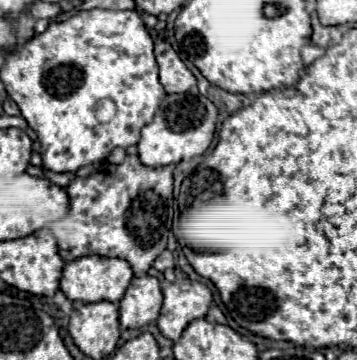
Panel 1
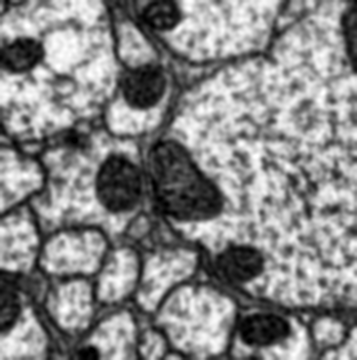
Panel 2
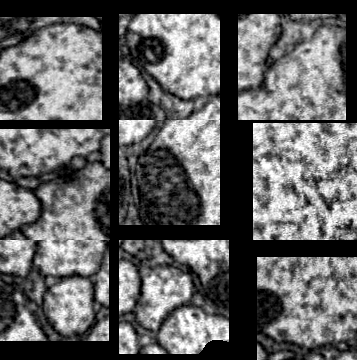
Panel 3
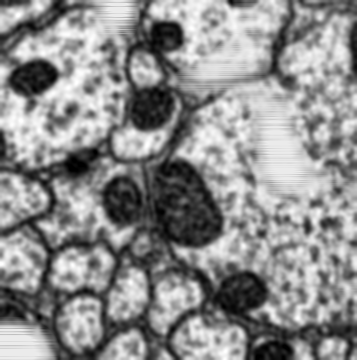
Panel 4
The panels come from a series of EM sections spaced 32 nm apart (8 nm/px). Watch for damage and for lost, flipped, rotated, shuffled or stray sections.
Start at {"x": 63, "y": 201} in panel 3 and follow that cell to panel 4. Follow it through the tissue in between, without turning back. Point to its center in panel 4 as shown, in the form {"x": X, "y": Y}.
{"x": 103, "y": 199}

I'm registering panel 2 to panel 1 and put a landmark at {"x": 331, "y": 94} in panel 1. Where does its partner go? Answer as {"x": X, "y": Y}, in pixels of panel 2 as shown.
{"x": 299, "y": 59}

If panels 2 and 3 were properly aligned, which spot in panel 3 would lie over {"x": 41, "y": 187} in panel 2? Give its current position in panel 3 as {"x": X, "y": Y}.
{"x": 33, "y": 217}

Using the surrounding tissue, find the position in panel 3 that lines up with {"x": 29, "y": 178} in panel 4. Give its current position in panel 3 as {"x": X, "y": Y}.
{"x": 19, "y": 186}

